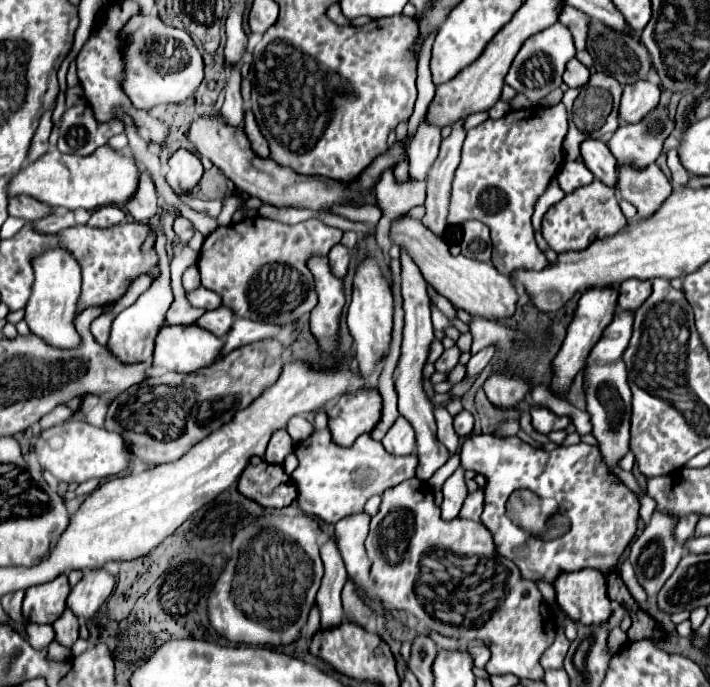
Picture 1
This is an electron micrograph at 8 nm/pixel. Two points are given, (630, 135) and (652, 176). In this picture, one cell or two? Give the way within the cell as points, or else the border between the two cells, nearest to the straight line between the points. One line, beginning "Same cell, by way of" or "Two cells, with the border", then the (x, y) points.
Two cells, with the border (618, 176), (620, 175), (622, 168), (631, 166), (632, 168), (635, 168), (635, 170), (643, 170), (644, 168), (647, 168), (650, 164), (655, 163)

